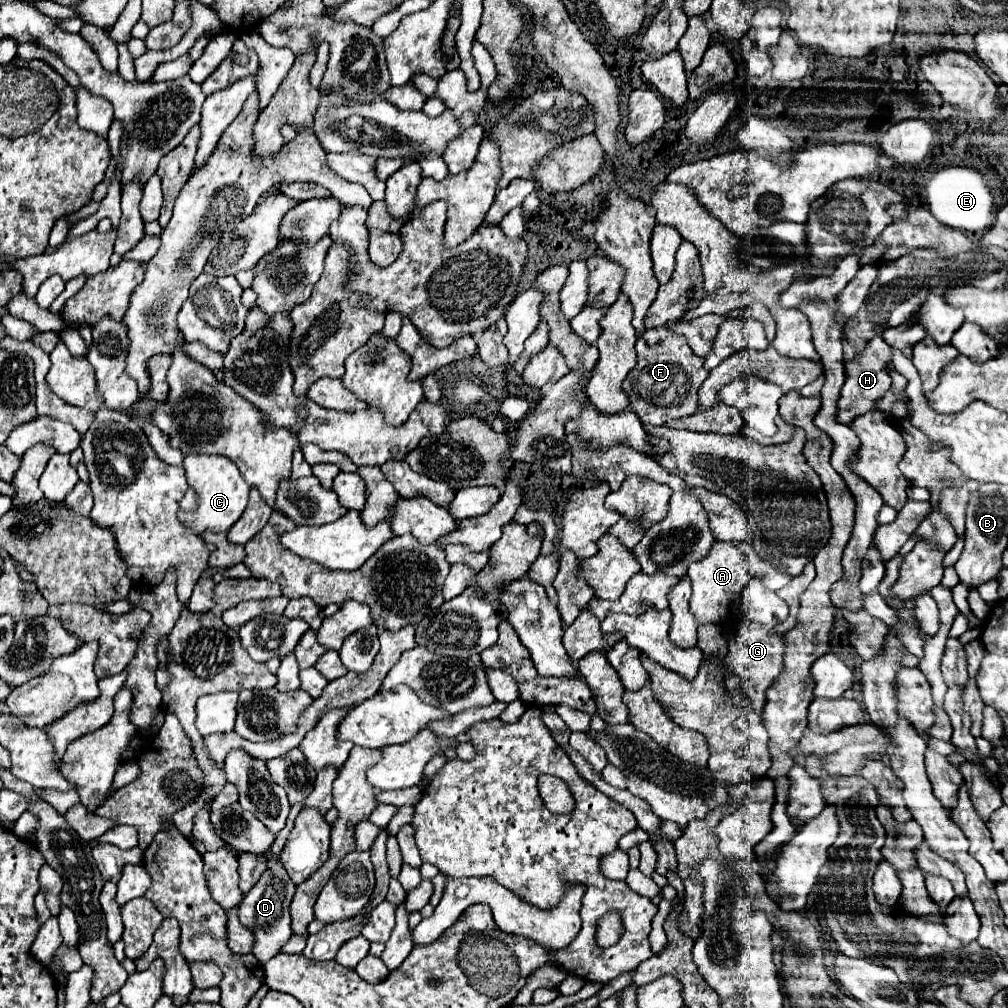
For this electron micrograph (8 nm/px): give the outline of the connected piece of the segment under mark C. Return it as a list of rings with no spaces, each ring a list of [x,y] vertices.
[[[188,454],[184,458],[186,468],[186,480],[188,486],[196,492],[196,510],[178,510],[178,520],[190,528],[196,536],[202,536],[204,532],[228,532],[232,524],[242,516],[248,504],[248,492],[250,486],[242,478],[240,470],[232,460],[226,460],[222,456],[204,456],[204,454]]]

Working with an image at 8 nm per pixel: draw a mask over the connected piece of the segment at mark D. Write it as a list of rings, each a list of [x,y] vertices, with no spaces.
[[[272,862],[268,870],[262,874],[258,884],[244,896],[244,900],[238,906],[240,922],[252,930],[254,934],[254,946],[252,954],[258,958],[260,964],[266,964],[270,958],[282,952],[282,946],[290,940],[292,928],[290,928],[290,902],[294,896],[294,882],[290,882],[290,876],[286,876],[286,870],[282,868],[282,862]]]

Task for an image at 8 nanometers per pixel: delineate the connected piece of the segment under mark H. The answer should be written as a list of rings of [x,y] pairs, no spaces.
[[[882,336],[872,338],[872,342],[864,348],[860,356],[854,360],[846,362],[846,382],[842,386],[842,394],[838,400],[840,412],[838,412],[838,422],[850,424],[854,418],[866,414],[866,412],[876,412],[876,402],[888,392],[892,380],[890,380],[890,366],[892,366],[892,348],[882,340]]]

